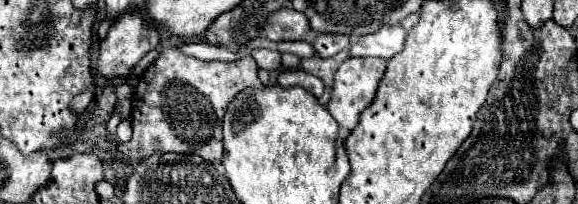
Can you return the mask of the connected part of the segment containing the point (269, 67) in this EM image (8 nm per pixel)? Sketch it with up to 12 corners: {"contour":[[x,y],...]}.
{"contour":[[253,50],[257,66],[275,72],[281,68],[279,52]]}

